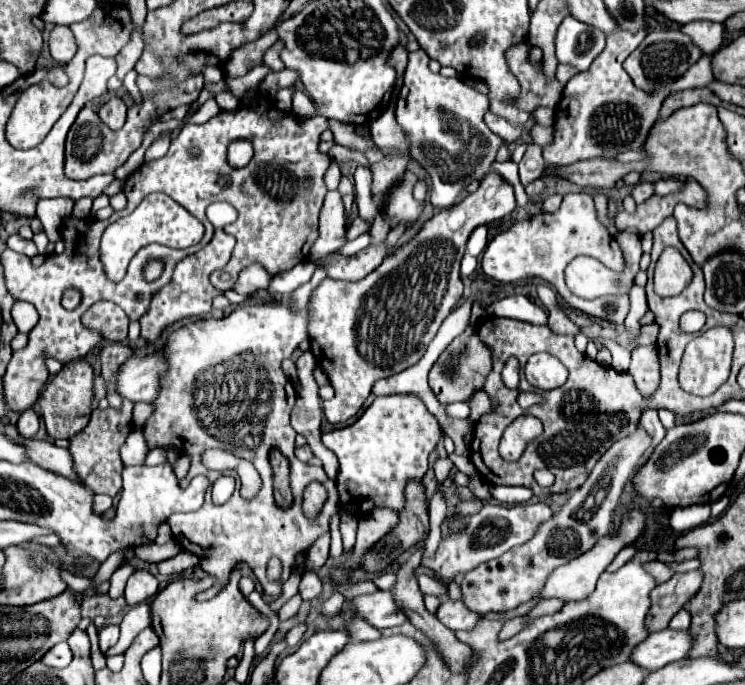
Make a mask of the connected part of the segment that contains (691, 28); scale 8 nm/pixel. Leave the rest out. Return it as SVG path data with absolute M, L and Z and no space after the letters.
M696 20L696 22L682 26L682 32L688 34L694 40L694 44L704 50L704 54L716 54L722 48L724 26L718 22Z

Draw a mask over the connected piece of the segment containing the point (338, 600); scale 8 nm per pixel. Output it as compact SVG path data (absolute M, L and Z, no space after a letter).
M332 594L328 600L322 602L322 608L320 608L320 616L324 618L334 618L342 612L344 608L344 598L340 594Z

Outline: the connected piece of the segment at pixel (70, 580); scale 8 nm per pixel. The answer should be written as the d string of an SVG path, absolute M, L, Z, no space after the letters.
M62 570L62 578L66 578L66 584L70 590L76 592L84 592L88 586L92 586L92 578L84 578L84 576L72 576L70 572Z

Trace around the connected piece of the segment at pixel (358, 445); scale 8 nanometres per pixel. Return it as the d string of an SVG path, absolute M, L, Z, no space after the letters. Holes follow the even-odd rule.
M410 394L378 396L354 424L322 434L322 444L336 454L340 464L336 476L340 508L348 510L350 502L354 516L366 516L374 508L390 508L400 514L406 504L406 484L424 478L428 456L436 450L440 438L442 430L436 418ZM356 500L360 500L362 508L356 508Z

